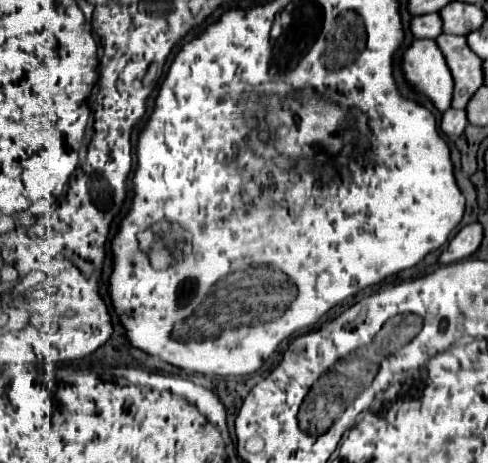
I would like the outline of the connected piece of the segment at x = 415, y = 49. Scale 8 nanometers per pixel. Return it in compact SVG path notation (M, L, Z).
M415 39L405 51L401 67L405 79L427 95L441 113L451 107L453 77L435 41Z

